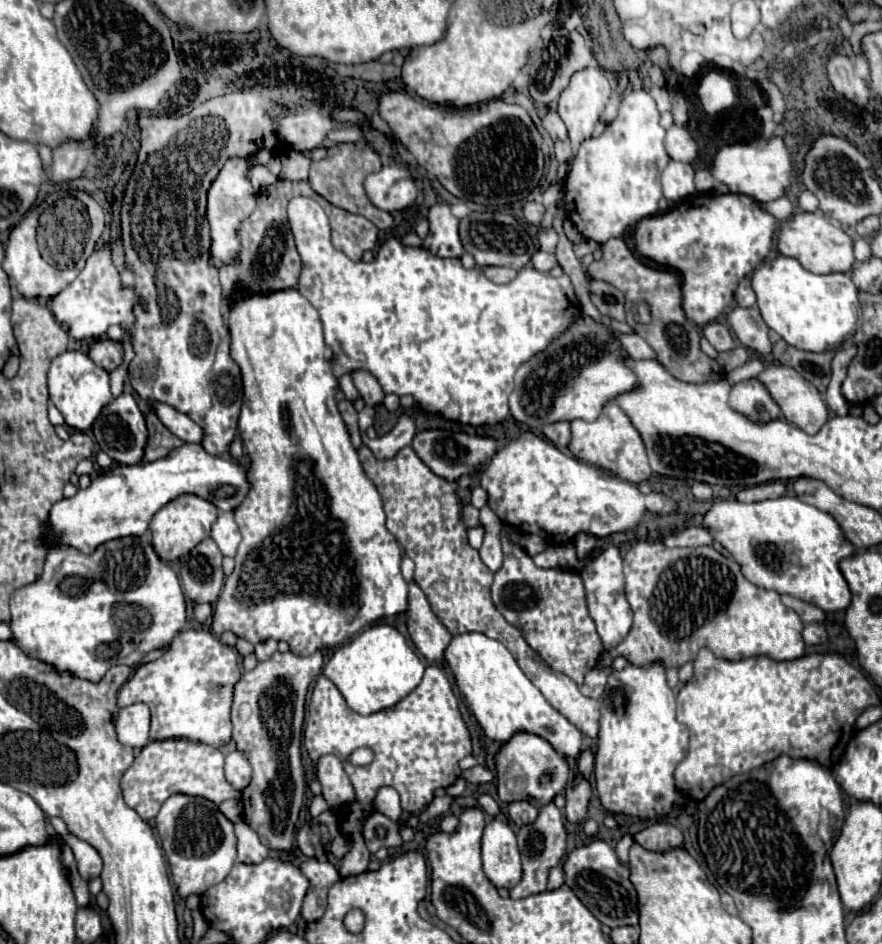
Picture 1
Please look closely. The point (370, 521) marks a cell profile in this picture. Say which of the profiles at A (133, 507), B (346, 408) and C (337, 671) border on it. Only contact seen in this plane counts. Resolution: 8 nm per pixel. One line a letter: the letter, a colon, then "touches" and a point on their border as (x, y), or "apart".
A: touches (248, 489)
B: touches (346, 427)
C: touches (357, 633)

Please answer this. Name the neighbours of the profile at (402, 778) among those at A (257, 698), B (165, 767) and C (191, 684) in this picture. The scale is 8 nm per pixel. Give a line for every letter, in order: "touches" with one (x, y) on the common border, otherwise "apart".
A: touches (303, 729)
B: apart
C: apart

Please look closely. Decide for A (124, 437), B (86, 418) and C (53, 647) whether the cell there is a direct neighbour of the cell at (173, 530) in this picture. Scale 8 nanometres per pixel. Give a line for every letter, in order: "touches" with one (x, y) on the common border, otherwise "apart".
A: apart
B: apart
C: touches (154, 549)

